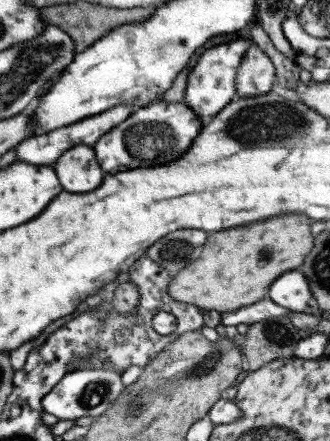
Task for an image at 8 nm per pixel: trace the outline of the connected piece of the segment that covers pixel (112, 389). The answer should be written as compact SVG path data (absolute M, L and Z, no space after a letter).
M93 368L80 369L66 373L42 398L43 412L59 418L59 420L76 420L82 416L100 416L113 402L116 402L126 386L122 383L121 373L116 369L94 370Z

